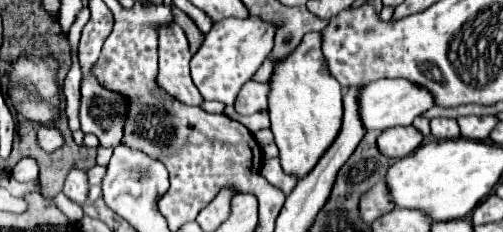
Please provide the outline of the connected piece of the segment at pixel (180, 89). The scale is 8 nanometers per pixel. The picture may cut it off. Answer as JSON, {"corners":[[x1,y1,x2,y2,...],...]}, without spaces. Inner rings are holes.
{"corners":[[176,23,162,25,162,29,158,29,158,49,158,87,170,93,174,99,182,101,184,105,200,105,202,95,196,91,196,85,192,83,188,69,188,61,192,59,188,39]]}

